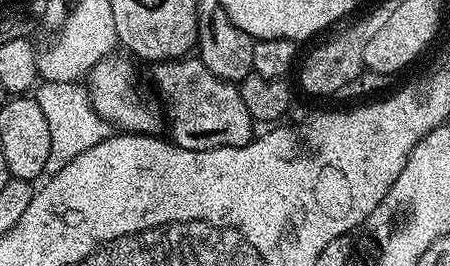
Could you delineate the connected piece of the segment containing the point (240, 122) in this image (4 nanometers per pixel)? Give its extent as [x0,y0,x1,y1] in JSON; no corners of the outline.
[153,58,255,150]

